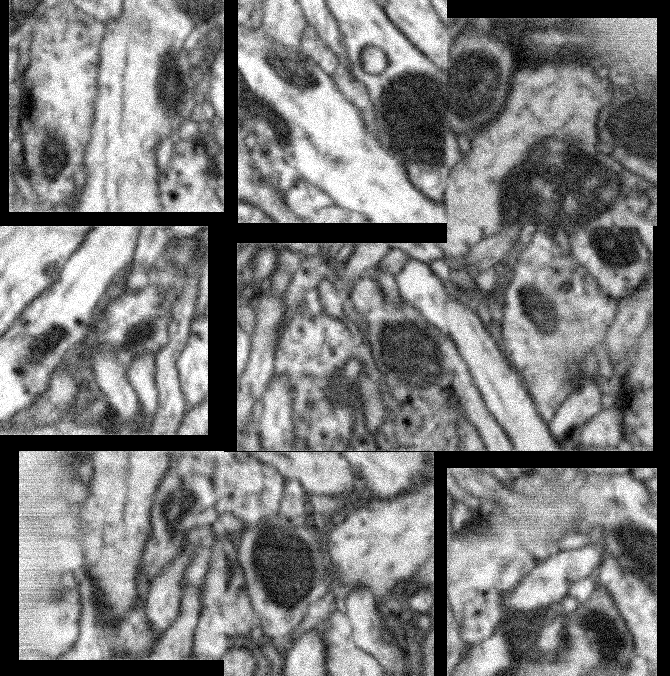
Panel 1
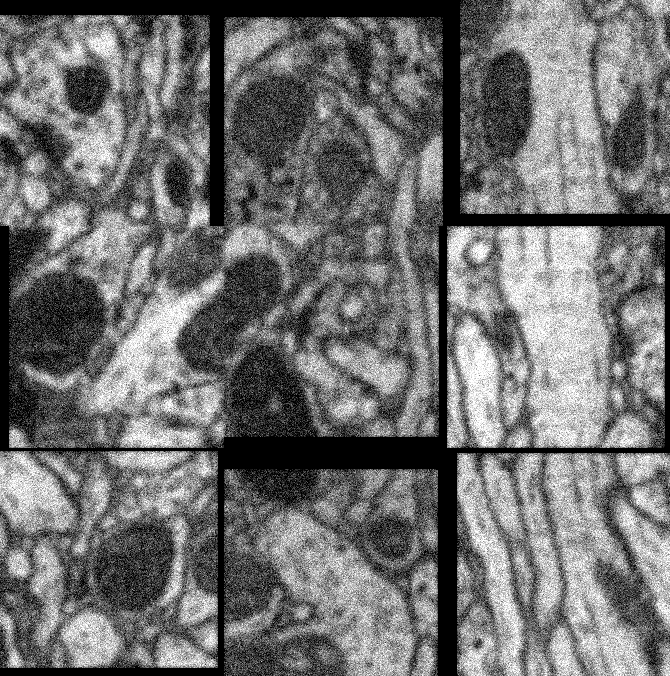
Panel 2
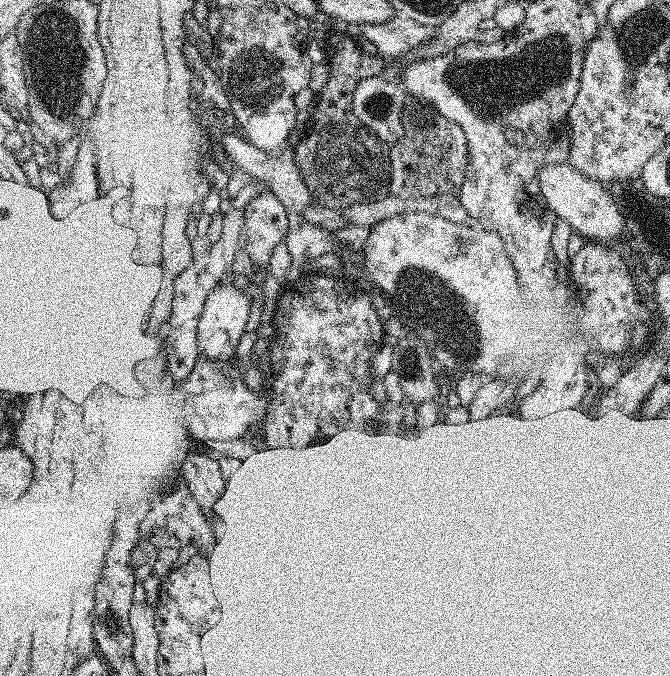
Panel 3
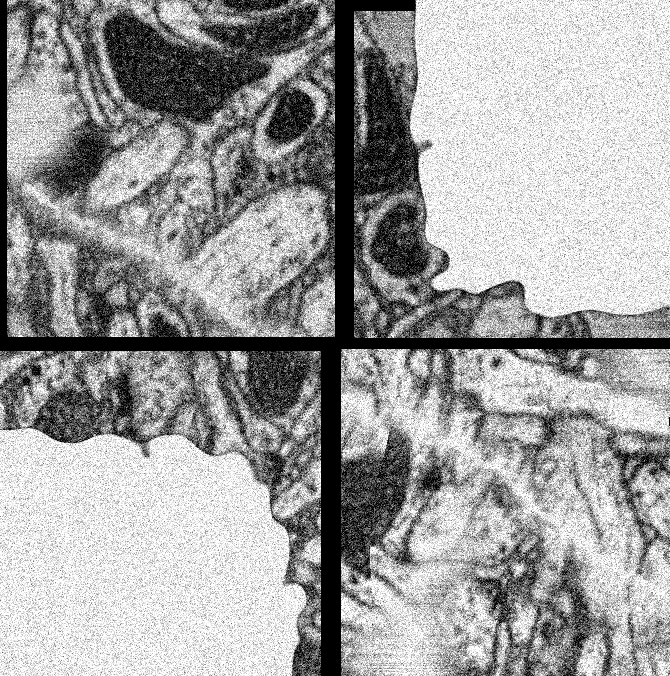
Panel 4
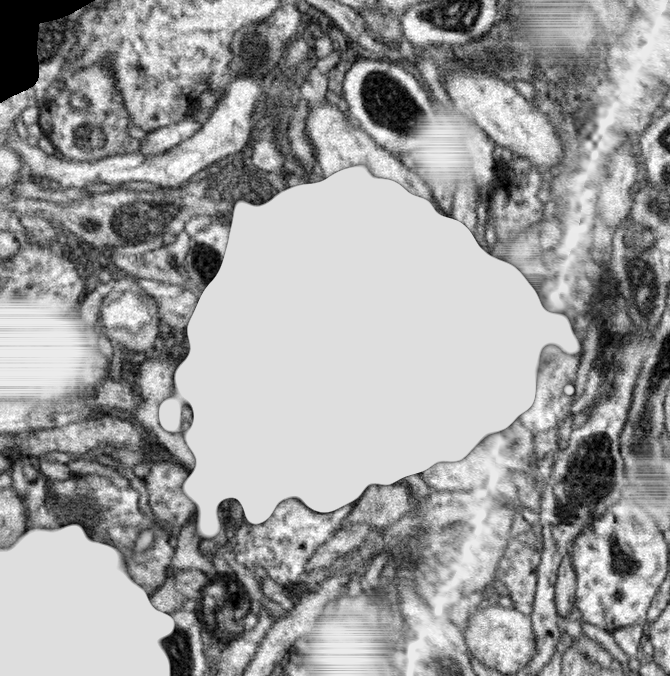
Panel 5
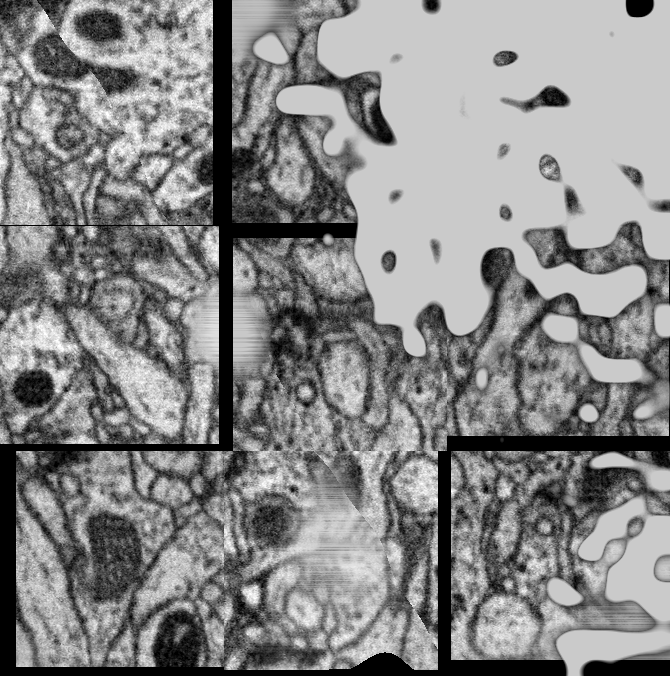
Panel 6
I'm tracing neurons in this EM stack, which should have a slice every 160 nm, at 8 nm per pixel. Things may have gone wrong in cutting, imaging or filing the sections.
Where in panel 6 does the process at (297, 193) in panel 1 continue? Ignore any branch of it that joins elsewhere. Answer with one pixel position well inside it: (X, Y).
(418, 485)

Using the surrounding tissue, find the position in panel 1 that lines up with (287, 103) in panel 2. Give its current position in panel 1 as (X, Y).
(397, 346)

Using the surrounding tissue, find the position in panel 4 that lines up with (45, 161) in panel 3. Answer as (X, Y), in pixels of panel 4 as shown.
(288, 476)

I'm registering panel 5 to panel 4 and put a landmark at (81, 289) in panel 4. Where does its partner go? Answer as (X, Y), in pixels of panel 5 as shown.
(591, 279)

